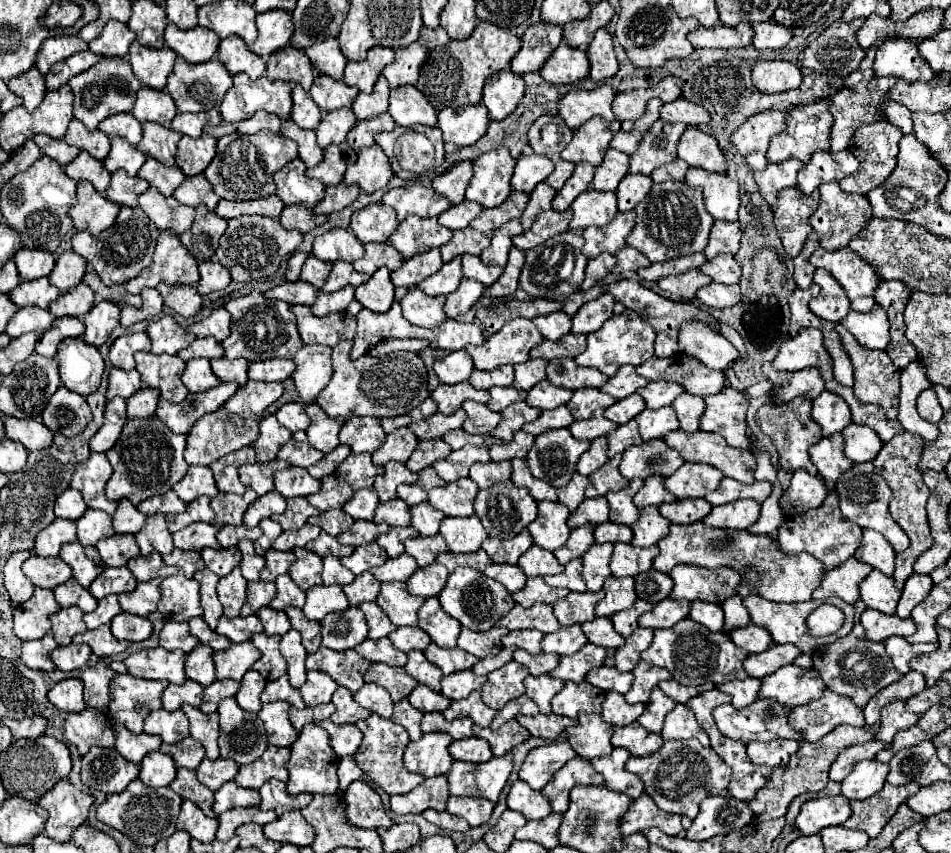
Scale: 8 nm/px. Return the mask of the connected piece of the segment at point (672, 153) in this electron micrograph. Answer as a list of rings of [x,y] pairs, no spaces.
[[[663,119],[655,121],[639,141],[637,151],[631,155],[629,173],[651,175],[655,167],[673,161],[677,157],[677,143],[683,131],[683,123],[667,123]]]

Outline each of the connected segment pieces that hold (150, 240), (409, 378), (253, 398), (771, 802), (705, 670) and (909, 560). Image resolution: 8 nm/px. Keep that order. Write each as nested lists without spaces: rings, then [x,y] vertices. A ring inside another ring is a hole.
[[[121,207],[115,223],[109,229],[105,229],[101,235],[93,237],[87,231],[75,233],[73,251],[87,259],[87,263],[97,271],[97,275],[105,285],[115,285],[115,283],[127,283],[131,277],[137,277],[137,273],[151,263],[157,237],[159,229],[151,219],[145,217],[145,213],[139,207]]]
[[[341,341],[333,347],[333,377],[313,403],[323,407],[329,417],[351,419],[365,413],[379,413],[369,417],[381,419],[409,413],[427,395],[427,369],[417,353],[397,351],[383,357],[363,355],[359,359],[351,359],[349,341]]]
[[[247,381],[247,385],[239,387],[235,397],[219,409],[219,413],[207,413],[195,421],[193,429],[187,435],[185,461],[187,465],[211,465],[211,461],[221,459],[245,445],[253,445],[259,437],[259,421],[263,419],[263,411],[275,403],[283,395],[283,383],[263,383],[263,381]]]
[[[875,723],[873,727],[851,727],[851,725],[839,725],[837,729],[833,729],[831,733],[827,733],[825,737],[821,737],[815,743],[801,743],[799,751],[795,755],[791,755],[789,765],[785,765],[783,769],[773,769],[771,781],[767,781],[767,785],[763,789],[759,789],[759,793],[749,801],[753,813],[755,813],[755,821],[767,821],[767,819],[777,819],[783,817],[789,803],[801,795],[801,793],[813,793],[813,791],[821,791],[827,781],[829,781],[829,767],[831,763],[837,759],[837,755],[851,745],[859,745],[859,743],[867,743],[875,737],[875,733],[881,729],[879,723]]]
[[[683,619],[669,629],[655,629],[655,639],[651,647],[641,653],[641,659],[655,667],[667,669],[673,679],[683,685],[703,685],[707,681],[721,685],[731,679],[747,677],[747,673],[743,671],[743,659],[747,655],[749,653],[745,649],[735,647],[735,643],[725,631],[713,633],[691,619]]]
[[[903,431],[899,435],[893,437],[893,441],[885,443],[883,449],[879,451],[879,455],[875,457],[873,465],[881,471],[881,475],[885,477],[885,481],[889,483],[891,491],[893,491],[893,499],[889,503],[889,513],[891,517],[901,525],[901,529],[907,533],[907,537],[911,539],[909,549],[901,551],[895,557],[895,571],[893,571],[893,579],[895,579],[895,587],[901,591],[907,577],[913,573],[913,563],[915,559],[931,547],[931,533],[929,533],[929,525],[927,525],[927,511],[925,511],[925,503],[929,499],[929,487],[923,483],[921,479],[921,471],[917,467],[919,459],[921,459],[921,451],[923,451],[925,441],[909,431]]]

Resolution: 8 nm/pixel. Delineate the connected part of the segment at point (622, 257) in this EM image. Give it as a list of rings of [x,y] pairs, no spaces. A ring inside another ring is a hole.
[[[633,247],[619,249],[615,257],[617,257],[617,271],[637,271],[639,267],[651,265],[651,261],[643,253],[635,251]]]

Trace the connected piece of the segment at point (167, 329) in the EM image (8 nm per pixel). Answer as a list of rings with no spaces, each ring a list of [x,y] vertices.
[[[165,315],[157,321],[151,321],[147,327],[147,335],[151,339],[151,353],[161,355],[177,355],[181,349],[187,349],[195,337],[187,333],[171,315]]]

